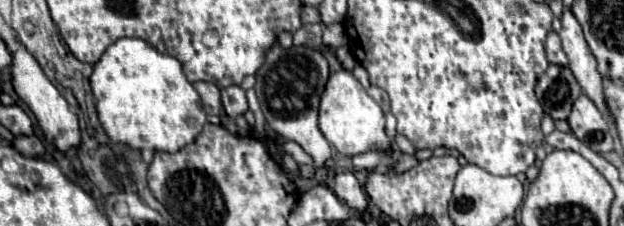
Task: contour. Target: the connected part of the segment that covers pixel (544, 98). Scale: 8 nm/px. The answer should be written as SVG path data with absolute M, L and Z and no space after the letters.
M549 65L535 89L541 107L553 119L567 119L573 101L581 95L581 87L569 67Z

